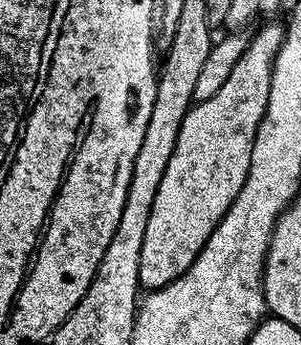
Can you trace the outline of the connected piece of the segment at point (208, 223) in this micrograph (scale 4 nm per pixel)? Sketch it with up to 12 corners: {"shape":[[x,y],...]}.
{"shape":[[284,24],[254,32],[183,119],[142,290],[195,263],[239,195]]}

